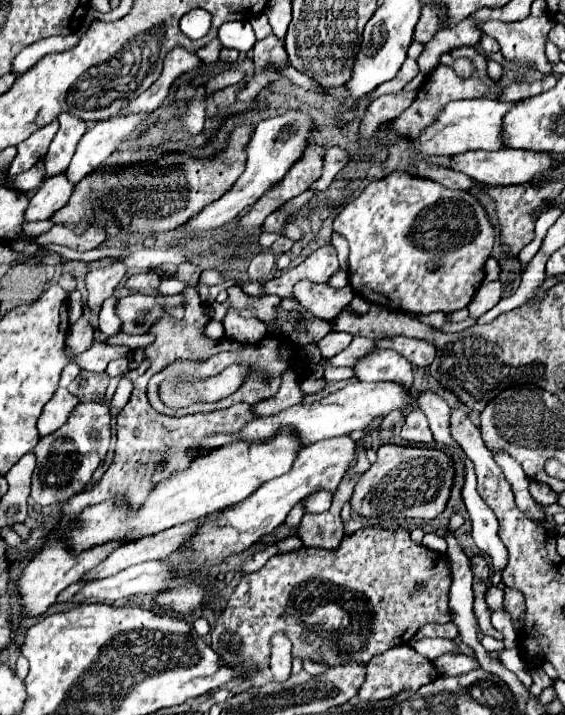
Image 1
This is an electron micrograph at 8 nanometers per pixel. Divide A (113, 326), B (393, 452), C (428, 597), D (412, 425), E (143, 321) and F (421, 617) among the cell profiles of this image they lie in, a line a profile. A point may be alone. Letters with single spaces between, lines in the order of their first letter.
A
B
C F
D
E

